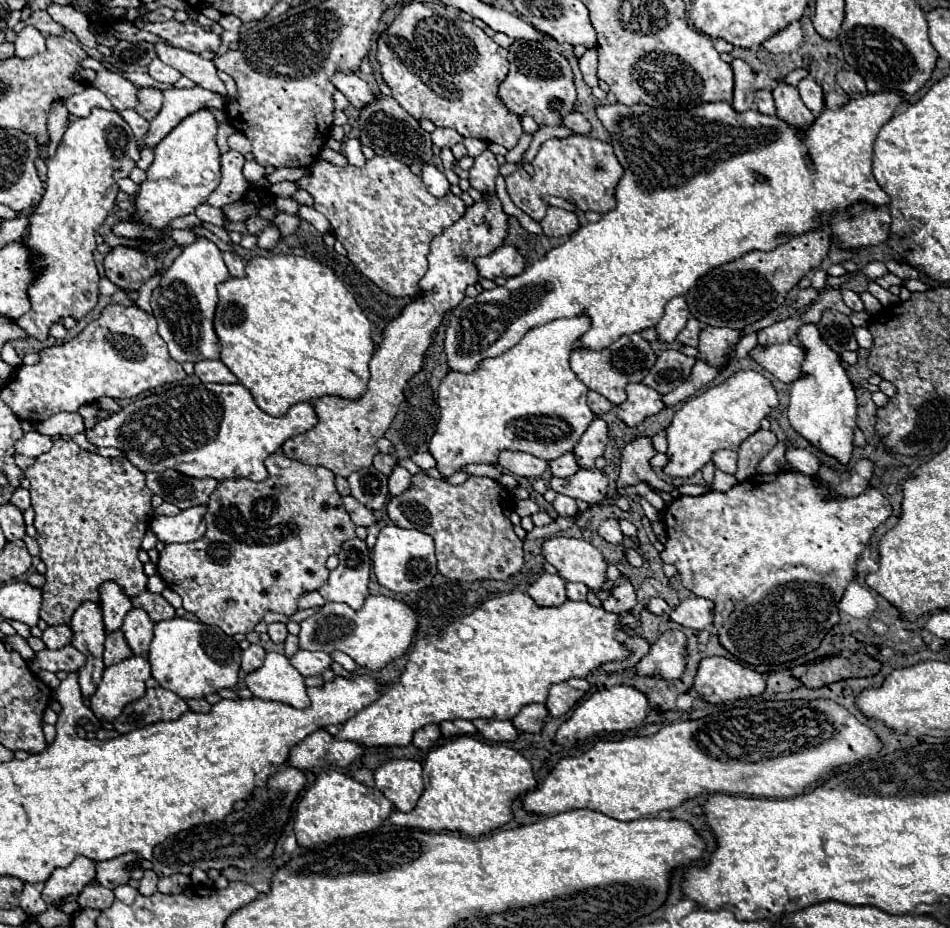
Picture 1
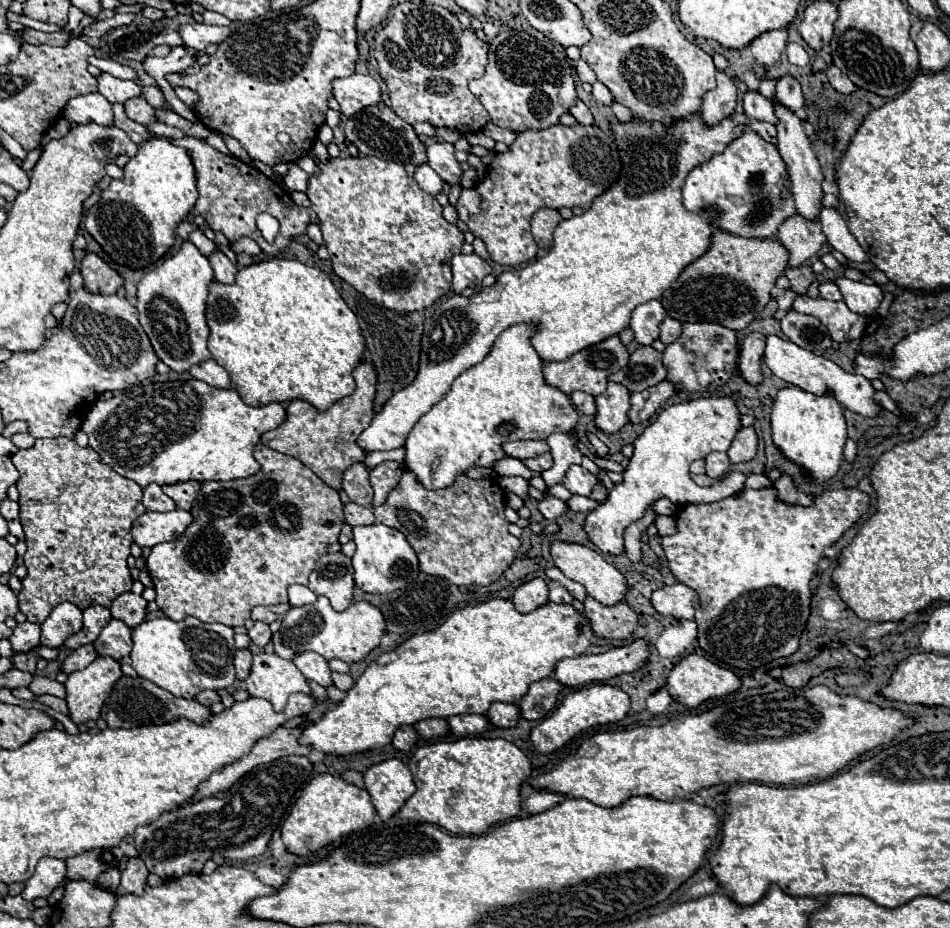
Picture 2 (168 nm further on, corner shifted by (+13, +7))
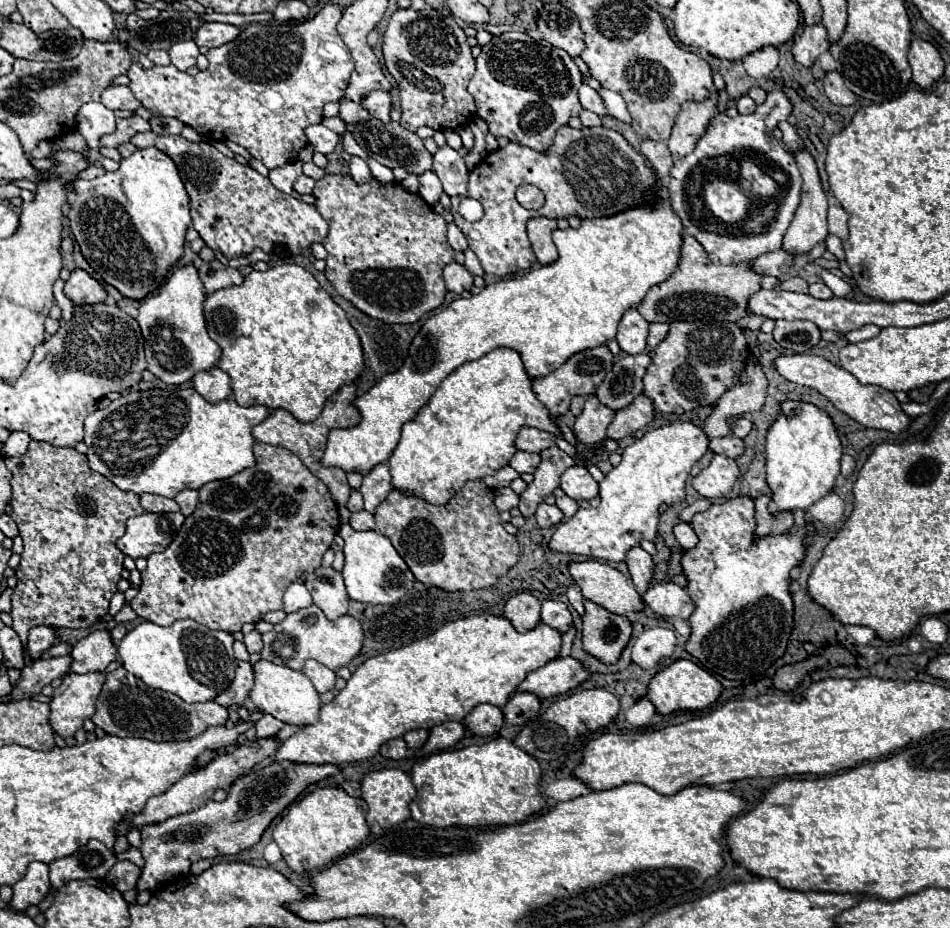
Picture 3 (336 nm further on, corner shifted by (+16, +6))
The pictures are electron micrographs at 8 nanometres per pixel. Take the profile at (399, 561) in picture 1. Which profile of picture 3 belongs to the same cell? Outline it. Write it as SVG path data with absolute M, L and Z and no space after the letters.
M348 523L340 525L338 535L344 539L344 583L350 599L360 601L360 603L380 603L380 605L390 605L396 603L404 593L412 589L414 575L408 569L406 561L400 557L400 553L394 549L392 541L384 537L378 531L354 531Z

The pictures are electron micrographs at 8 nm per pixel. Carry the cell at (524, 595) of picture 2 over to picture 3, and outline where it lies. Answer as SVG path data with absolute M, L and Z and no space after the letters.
M516 593L504 605L504 617L512 621L516 631L524 633L540 623L540 601L532 593Z

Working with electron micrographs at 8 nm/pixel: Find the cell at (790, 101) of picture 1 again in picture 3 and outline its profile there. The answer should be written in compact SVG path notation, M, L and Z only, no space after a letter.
M798 149L792 153L794 159L796 159L796 165L802 173L802 179L804 179L804 185L802 185L802 197L800 197L800 207L796 209L794 213L794 219L788 227L788 233L784 235L784 243L782 247L788 249L788 251L794 251L796 255L802 255L802 253L808 253L814 245L826 241L828 237L828 227L826 227L826 211L828 211L828 201L826 201L826 193L822 191L822 185L820 185L820 175L818 175L818 167L816 167L816 161L814 157L806 151L806 149Z

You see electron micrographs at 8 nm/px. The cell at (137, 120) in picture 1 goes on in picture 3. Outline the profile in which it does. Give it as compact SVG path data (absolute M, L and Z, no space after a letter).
M148 131L136 133L130 143L138 149L154 145L172 157L190 195L192 227L210 249L222 251L228 259L248 255L254 247L260 247L272 261L286 261L312 243L322 243L328 233L328 223L314 205L306 205L296 197L278 191L268 177L260 175L250 165L242 165L222 155L206 141L192 143L180 135L156 135Z

